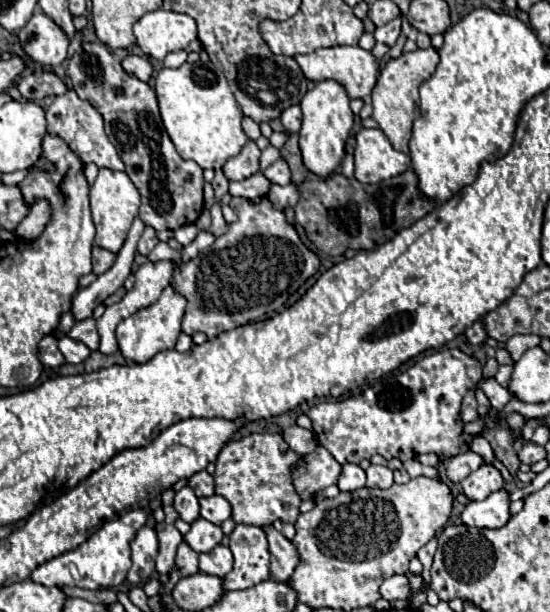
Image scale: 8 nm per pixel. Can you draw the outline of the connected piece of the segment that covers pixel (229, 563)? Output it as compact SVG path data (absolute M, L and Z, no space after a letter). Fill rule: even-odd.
M219 544L217 548L213 548L207 554L199 554L199 570L205 574L223 578L225 574L231 572L231 568L233 568L233 554L223 544Z

